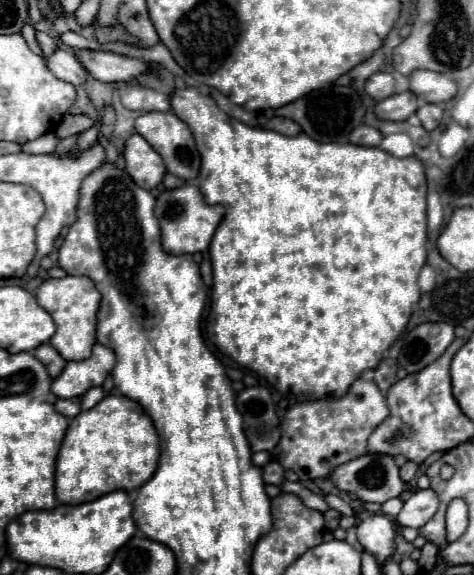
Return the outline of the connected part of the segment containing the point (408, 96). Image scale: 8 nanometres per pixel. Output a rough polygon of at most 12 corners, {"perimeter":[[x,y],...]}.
{"perimeter":[[412,91],[390,95],[376,105],[376,115],[406,121],[420,101]]}

